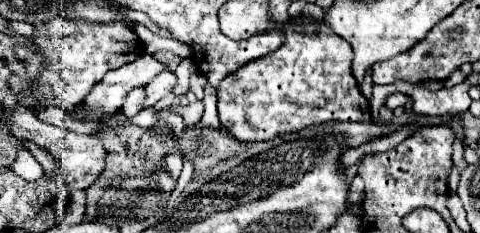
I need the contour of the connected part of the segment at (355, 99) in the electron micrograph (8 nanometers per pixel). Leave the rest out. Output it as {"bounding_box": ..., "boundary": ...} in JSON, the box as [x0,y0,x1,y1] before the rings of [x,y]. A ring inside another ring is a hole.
{"bounding_box":[217,16,371,142],"boundary":[[[297,16],[285,24],[285,44],[229,74],[217,90],[221,126],[243,142],[265,142],[329,120],[371,120],[369,102],[351,76],[351,46],[321,20]]]}

